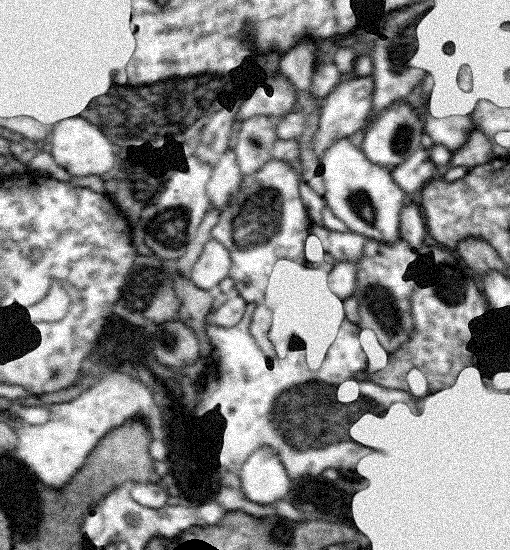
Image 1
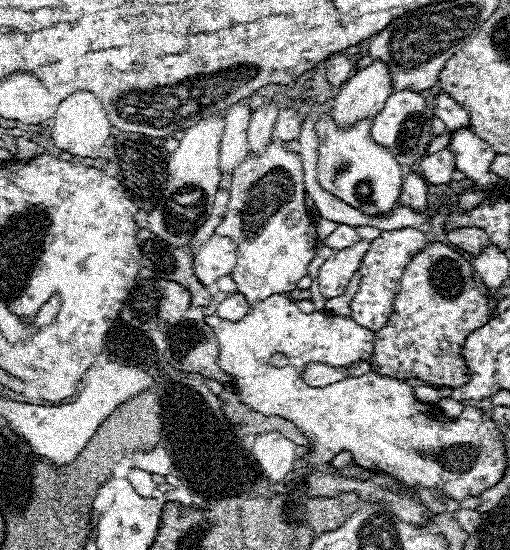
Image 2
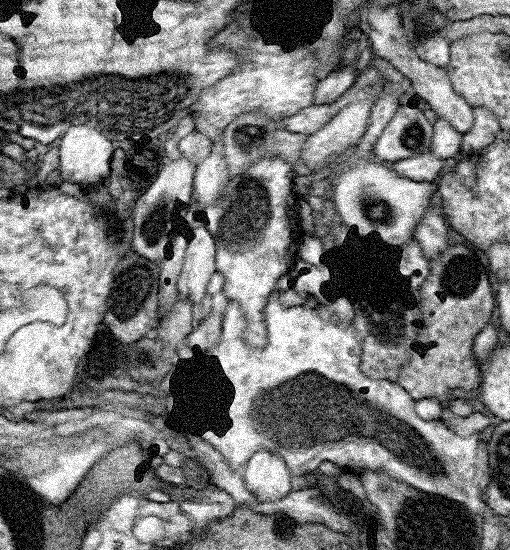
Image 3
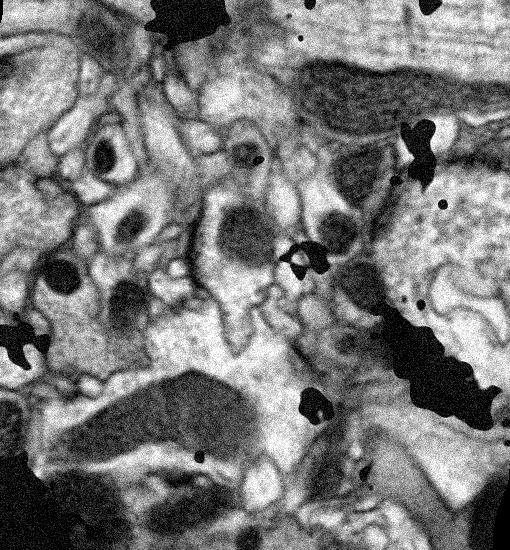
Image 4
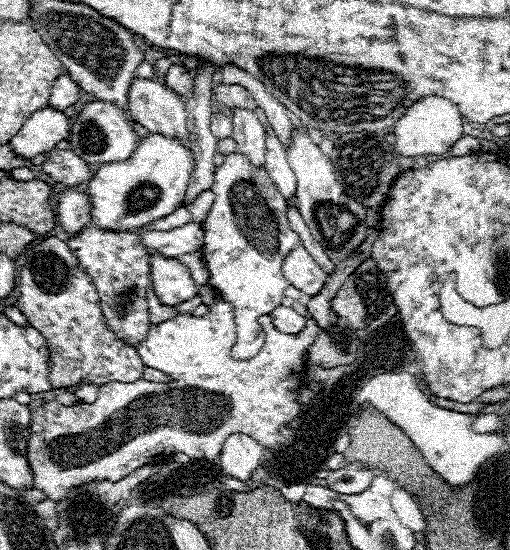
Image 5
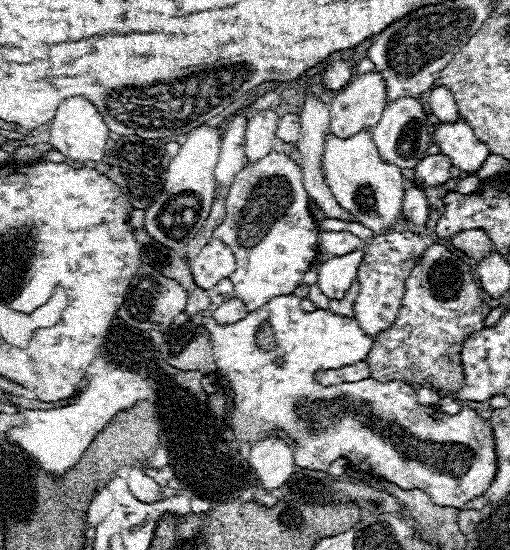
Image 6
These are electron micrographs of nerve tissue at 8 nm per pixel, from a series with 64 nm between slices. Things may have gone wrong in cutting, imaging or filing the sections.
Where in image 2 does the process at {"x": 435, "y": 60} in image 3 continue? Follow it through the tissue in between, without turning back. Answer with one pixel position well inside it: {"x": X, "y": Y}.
{"x": 456, "y": 118}

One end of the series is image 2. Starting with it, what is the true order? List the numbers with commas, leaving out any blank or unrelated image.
2, 6, 5, 1, 4, 3

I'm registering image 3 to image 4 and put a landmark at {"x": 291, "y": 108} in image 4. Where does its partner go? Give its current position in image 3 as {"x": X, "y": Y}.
{"x": 203, "y": 103}

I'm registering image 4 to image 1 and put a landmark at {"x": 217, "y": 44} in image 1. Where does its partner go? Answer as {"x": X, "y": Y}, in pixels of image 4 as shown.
{"x": 286, "y": 31}

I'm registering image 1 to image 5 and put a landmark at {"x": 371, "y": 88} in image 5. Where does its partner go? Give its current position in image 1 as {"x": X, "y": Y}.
{"x": 128, "y": 105}

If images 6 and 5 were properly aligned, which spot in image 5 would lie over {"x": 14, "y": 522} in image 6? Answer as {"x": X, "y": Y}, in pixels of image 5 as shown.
{"x": 496, "y": 524}

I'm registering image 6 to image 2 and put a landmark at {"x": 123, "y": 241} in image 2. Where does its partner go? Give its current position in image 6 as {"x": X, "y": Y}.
{"x": 123, "y": 241}

